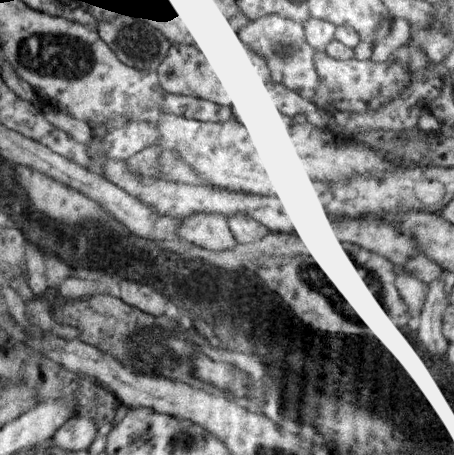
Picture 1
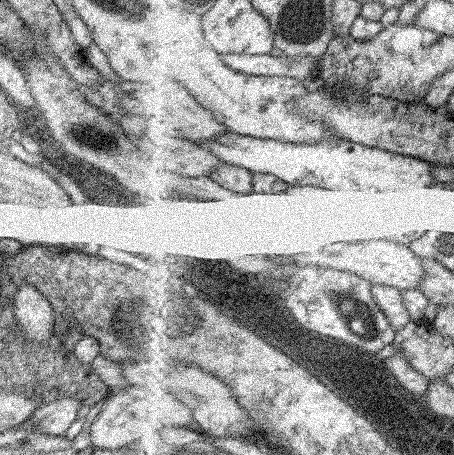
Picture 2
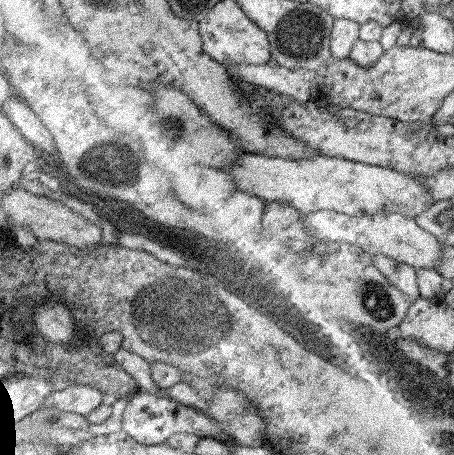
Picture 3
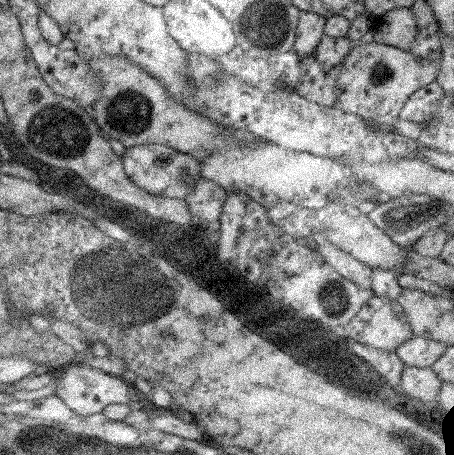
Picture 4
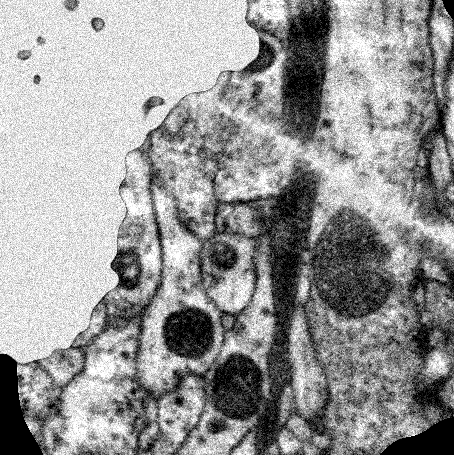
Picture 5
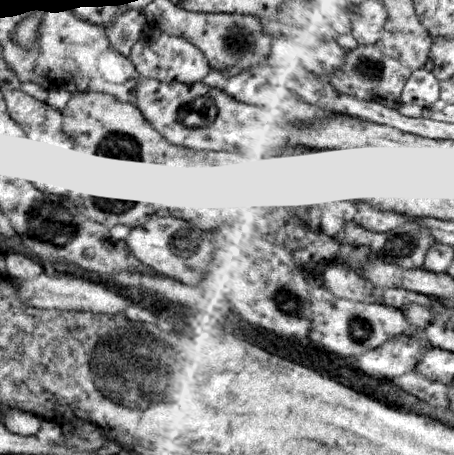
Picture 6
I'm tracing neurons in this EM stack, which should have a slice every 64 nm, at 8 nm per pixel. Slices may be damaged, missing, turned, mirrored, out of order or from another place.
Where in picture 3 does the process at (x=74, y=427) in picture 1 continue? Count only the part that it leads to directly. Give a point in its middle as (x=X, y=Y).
(x=83, y=400)

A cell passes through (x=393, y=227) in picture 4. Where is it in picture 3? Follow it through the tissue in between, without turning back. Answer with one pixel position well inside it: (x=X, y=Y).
(x=453, y=221)

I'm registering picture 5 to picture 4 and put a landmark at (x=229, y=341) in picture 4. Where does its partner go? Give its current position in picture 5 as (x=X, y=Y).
(x=338, y=135)

